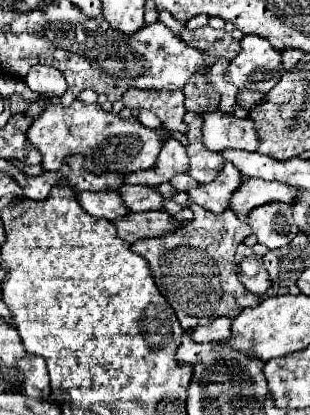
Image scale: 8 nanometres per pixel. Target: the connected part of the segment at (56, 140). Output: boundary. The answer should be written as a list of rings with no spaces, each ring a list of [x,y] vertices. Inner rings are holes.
[[[75,100],[71,106],[51,104],[43,114],[29,126],[27,140],[43,156],[41,168],[45,172],[57,172],[63,164],[63,158],[81,154],[85,170],[93,174],[119,172],[127,174],[133,170],[149,170],[163,146],[155,130],[145,128],[137,118],[121,118],[109,112],[103,112],[99,104],[83,104]]]

